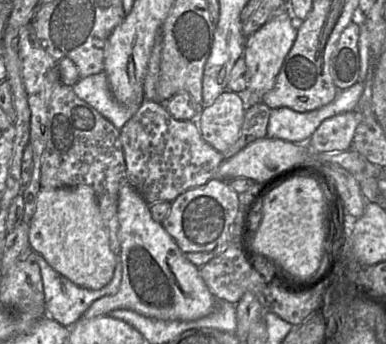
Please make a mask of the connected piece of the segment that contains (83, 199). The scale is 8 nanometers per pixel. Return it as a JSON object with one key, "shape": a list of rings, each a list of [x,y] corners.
{"shape":[[[89,185],[41,188],[28,237],[29,247],[75,285],[99,290],[111,281],[117,256],[111,250],[108,228]]]}

